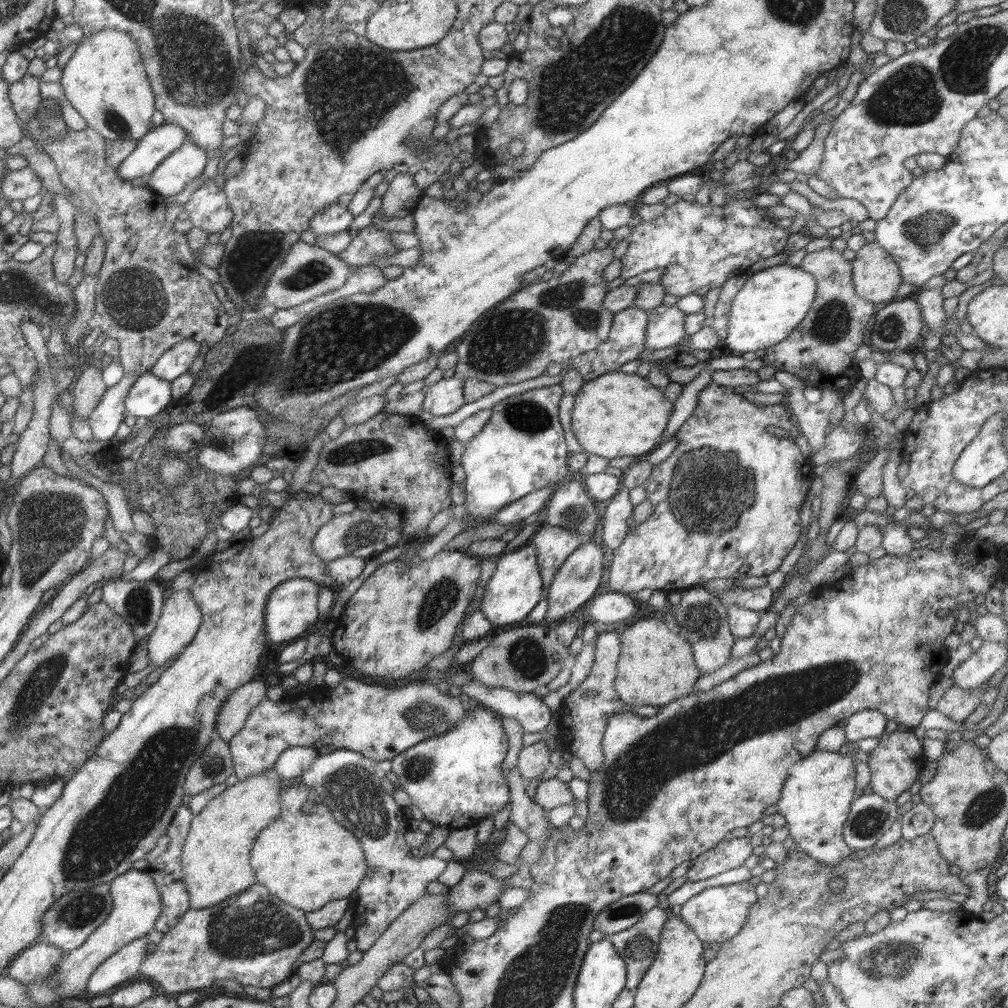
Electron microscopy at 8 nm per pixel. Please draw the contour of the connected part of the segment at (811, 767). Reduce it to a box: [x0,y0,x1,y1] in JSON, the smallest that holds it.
[775,749,855,868]

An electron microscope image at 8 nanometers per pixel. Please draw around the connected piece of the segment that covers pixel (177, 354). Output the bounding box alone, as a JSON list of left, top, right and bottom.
[150,339,199,382]

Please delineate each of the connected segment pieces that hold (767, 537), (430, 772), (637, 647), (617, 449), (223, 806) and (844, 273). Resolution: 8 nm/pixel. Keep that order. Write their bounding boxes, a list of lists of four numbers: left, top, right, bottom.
[[609,382,816,596],[390,707,510,830],[614,619,701,707],[570,370,673,459],[181,768,284,909],[761,247,875,396]]

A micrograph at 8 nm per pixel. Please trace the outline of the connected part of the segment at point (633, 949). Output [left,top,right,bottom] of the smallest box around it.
[608,906,667,989]

